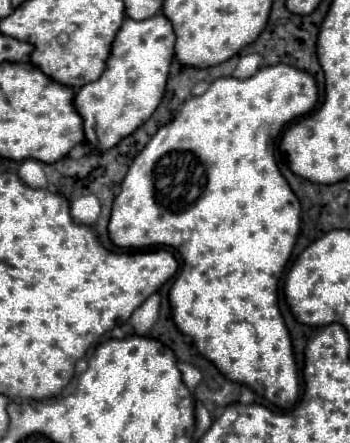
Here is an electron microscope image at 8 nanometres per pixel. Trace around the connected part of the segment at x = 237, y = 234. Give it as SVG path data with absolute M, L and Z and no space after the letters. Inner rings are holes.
M277 63L277 65L269 65L259 69L259 73L255 73L249 79L235 79L235 77L219 77L215 79L207 93L201 97L191 97L181 111L163 127L159 127L159 131L151 137L151 141L145 145L145 149L135 157L135 161L131 163L123 183L121 183L121 191L113 201L113 211L111 211L111 221L109 221L109 237L117 247L149 247L149 245L169 245L173 249L177 249L183 257L183 269L179 273L179 277L175 279L171 291L169 291L169 299L171 299L171 307L173 307L173 321L179 327L181 333L191 335L195 341L195 347L209 359L215 363L215 367L227 375L231 381L243 383L247 387L251 387L257 395L265 397L267 401L271 401L273 405L281 407L281 409L293 409L293 405L297 403L299 397L299 375L297 375L297 365L295 365L295 357L293 357L293 345L291 345L291 335L285 327L283 315L279 311L277 305L277 285L279 285L279 277L291 257L293 245L297 241L297 233L301 227L301 203L295 197L295 193L291 191L289 183L285 181L285 177L281 175L277 163L275 163L275 141L281 135L283 127L287 123L291 123L293 119L307 115L317 103L317 83L315 77L307 71L301 71L297 67L285 65L285 63Z

